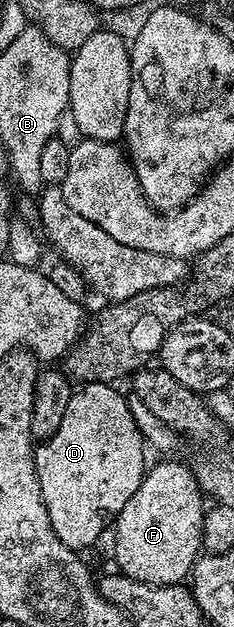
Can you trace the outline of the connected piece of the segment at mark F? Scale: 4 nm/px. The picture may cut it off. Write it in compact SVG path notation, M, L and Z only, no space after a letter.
M160 462L149 469L144 475L142 484L130 500L126 500L126 508L120 510L114 523L116 529L116 566L119 573L127 578L138 580L142 584L151 586L175 586L183 583L191 575L196 559L202 554L202 524L206 498L197 475L192 475L188 466L180 462L172 462L167 466Z

